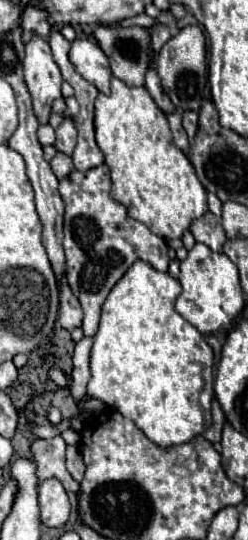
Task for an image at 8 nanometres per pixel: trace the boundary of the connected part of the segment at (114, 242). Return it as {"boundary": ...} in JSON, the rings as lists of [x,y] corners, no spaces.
{"boundary":[[[99,165],[89,171],[71,171],[65,179],[59,181],[59,193],[65,203],[63,249],[67,279],[73,295],[83,307],[83,331],[87,337],[93,337],[99,327],[101,307],[109,291],[137,259],[151,263],[157,271],[167,271],[169,265],[165,239],[151,233],[147,225],[131,219],[127,209],[111,199],[109,191],[111,177],[107,165]]]}

